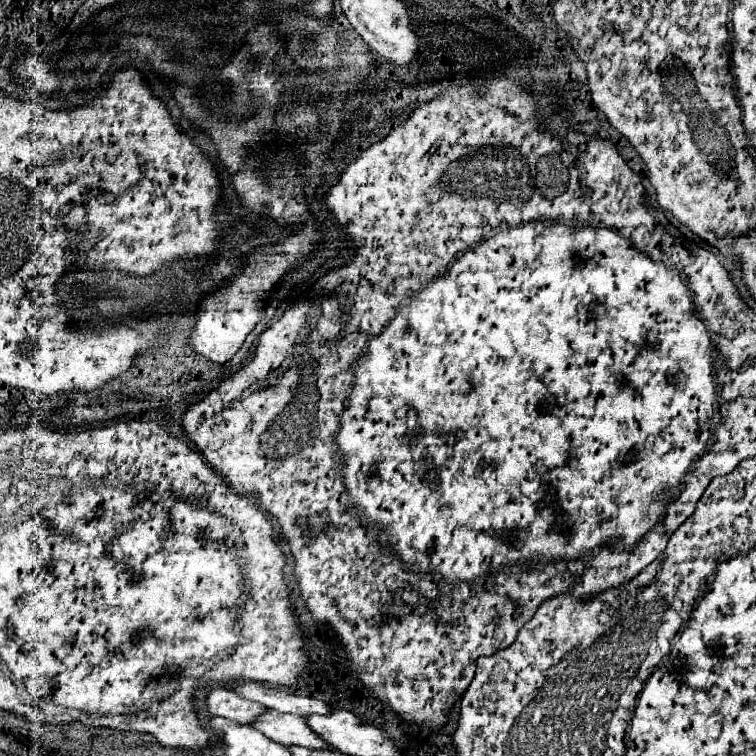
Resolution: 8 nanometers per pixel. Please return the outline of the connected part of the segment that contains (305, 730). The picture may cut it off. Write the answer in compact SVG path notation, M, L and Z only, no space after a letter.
M266 709L262 715L258 715L250 727L258 729L268 739L280 743L280 745L300 745L310 749L326 749L328 745L322 745L314 733L310 733L310 727L302 717L298 715L284 715L274 709Z

